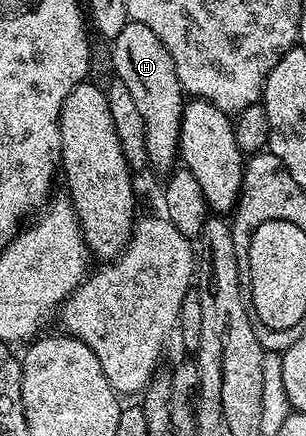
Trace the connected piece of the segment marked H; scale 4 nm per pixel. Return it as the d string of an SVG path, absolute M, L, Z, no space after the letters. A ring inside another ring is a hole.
M128 21L127 26L121 28L121 32L113 40L111 59L115 65L114 77L125 84L125 88L129 88L129 93L137 104L137 112L141 112L141 120L145 120L148 163L164 172L170 171L176 165L179 153L185 91L179 83L175 65L165 44L161 44L161 40L157 40L157 36L153 36L153 32L145 28L145 24Z

